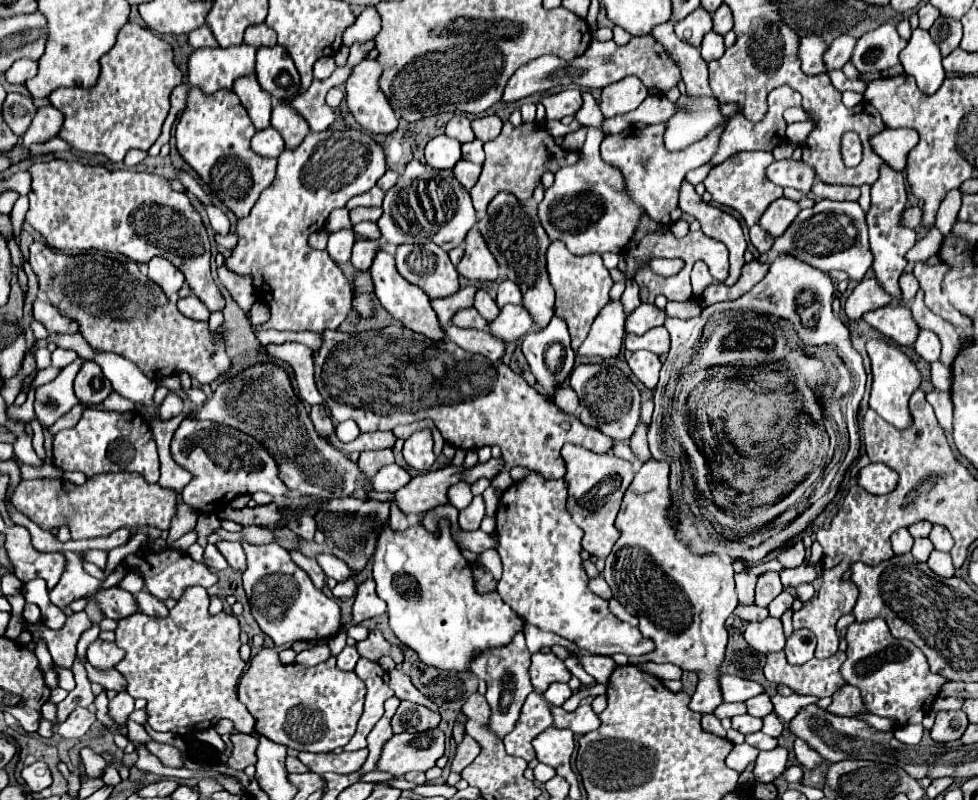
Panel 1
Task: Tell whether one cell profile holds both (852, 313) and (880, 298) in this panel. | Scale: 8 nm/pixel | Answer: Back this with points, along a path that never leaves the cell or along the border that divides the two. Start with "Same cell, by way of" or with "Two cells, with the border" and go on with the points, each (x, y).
Same cell, by way of (866, 299)

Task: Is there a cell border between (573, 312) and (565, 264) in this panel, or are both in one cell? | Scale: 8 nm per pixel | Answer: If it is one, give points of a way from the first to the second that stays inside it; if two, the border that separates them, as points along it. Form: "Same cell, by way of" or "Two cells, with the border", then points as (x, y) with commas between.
Same cell, by way of (576, 288)

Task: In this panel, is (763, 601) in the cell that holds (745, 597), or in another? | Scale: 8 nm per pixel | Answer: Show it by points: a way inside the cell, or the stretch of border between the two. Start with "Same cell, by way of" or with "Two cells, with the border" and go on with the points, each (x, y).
Two cells, with the border (754, 604), (754, 590), (757, 581), (759, 580), (759, 577), (763, 575), (763, 573), (769, 572), (770, 570), (776, 570), (780, 572)

